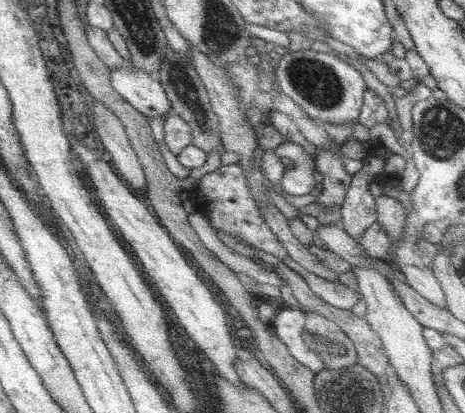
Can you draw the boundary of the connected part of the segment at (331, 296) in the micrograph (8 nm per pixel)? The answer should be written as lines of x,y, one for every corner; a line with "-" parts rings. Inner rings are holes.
287,255
283,258
283,263
290,269
301,275
303,280
308,284
308,287
319,297
321,300
327,302
331,306
341,310
350,310
361,300
360,294
350,289
340,282
331,282
305,270
303,266
297,264
291,256

